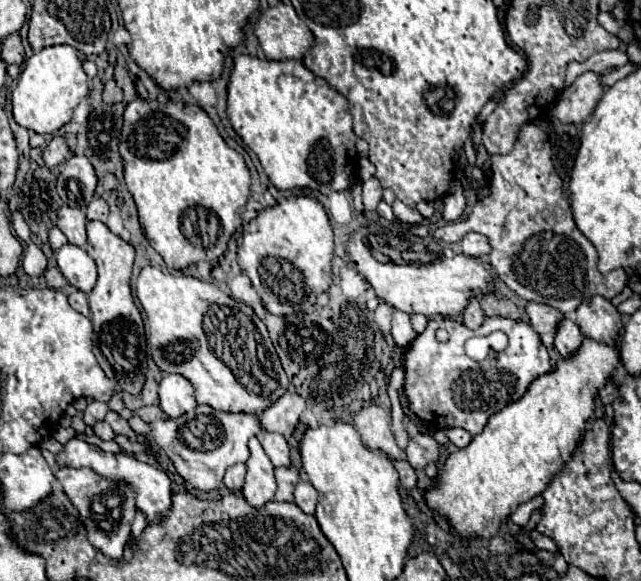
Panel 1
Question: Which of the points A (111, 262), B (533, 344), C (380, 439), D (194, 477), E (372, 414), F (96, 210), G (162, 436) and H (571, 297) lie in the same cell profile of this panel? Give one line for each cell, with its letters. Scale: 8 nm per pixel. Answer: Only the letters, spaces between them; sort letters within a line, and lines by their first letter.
A
B
C E
D G
F
H

